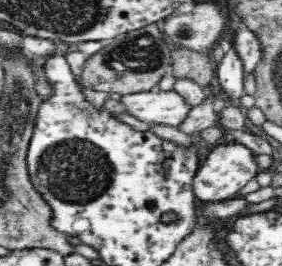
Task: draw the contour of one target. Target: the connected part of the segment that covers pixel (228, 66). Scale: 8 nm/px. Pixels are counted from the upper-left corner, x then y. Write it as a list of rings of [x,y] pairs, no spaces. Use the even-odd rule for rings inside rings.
[[[232,48],[224,55],[217,65],[215,74],[218,77],[219,89],[226,98],[236,101],[244,94],[244,70],[242,70],[242,60],[238,58],[236,50]]]

